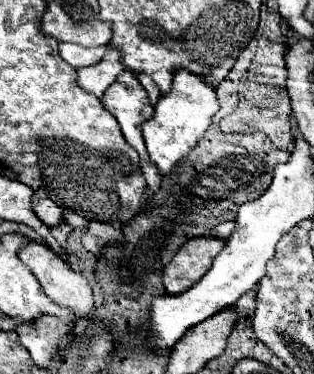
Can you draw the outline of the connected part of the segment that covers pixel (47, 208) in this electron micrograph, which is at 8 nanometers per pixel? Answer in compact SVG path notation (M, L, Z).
M42 189L34 191L32 209L40 217L40 221L44 221L48 227L54 227L54 225L58 225L62 221L62 209L52 199L48 199Z

